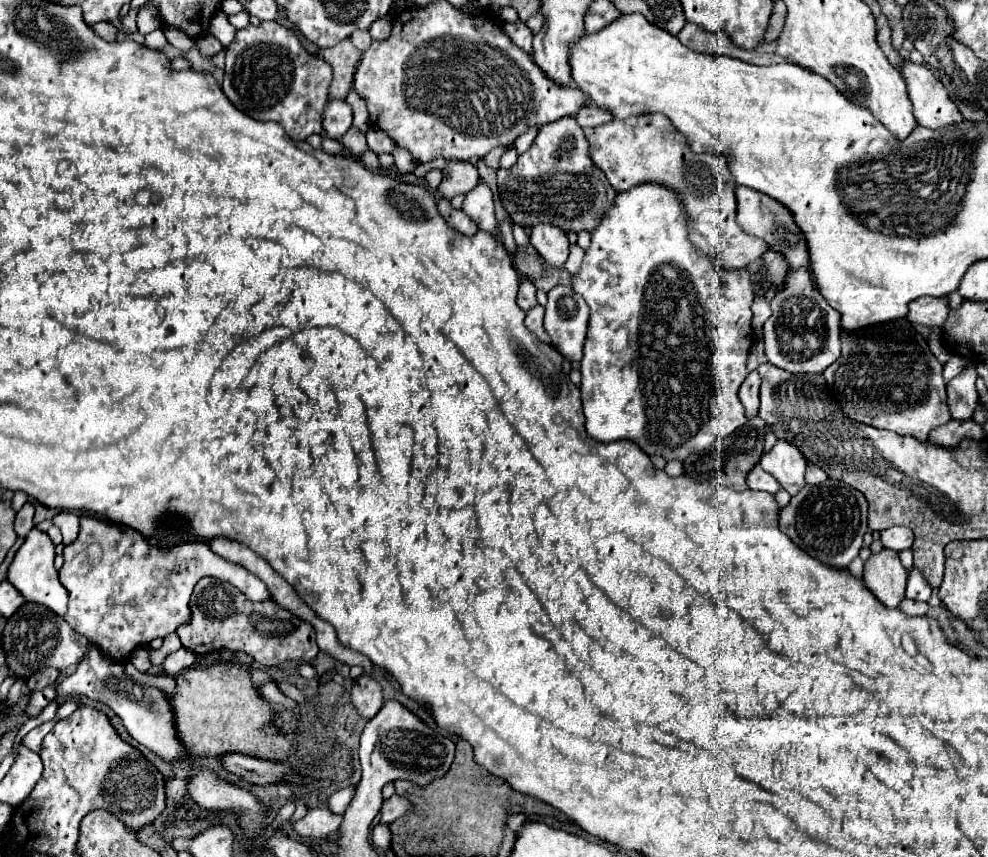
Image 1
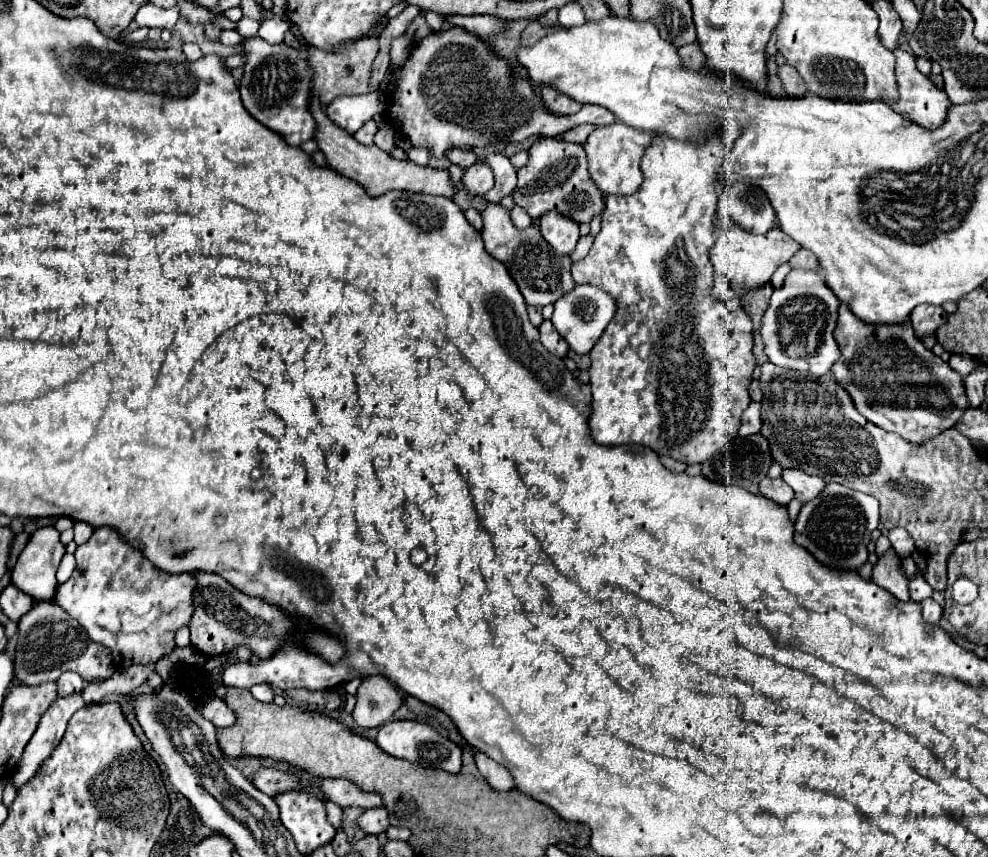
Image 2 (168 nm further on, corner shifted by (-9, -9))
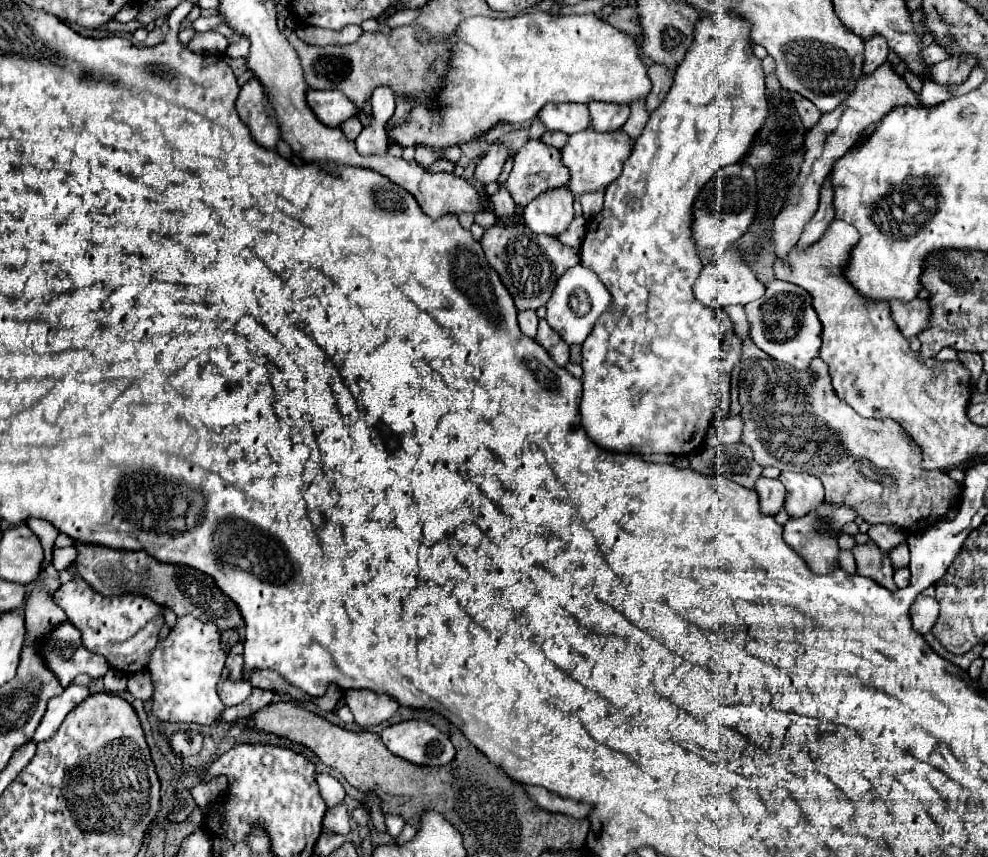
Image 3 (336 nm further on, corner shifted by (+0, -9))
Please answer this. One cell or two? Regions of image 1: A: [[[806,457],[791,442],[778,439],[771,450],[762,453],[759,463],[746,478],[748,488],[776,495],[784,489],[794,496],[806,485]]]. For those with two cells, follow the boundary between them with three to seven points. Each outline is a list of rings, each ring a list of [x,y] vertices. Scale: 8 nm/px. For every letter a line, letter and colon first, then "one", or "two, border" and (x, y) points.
A: two, border (758, 464), (775, 479), (781, 488)

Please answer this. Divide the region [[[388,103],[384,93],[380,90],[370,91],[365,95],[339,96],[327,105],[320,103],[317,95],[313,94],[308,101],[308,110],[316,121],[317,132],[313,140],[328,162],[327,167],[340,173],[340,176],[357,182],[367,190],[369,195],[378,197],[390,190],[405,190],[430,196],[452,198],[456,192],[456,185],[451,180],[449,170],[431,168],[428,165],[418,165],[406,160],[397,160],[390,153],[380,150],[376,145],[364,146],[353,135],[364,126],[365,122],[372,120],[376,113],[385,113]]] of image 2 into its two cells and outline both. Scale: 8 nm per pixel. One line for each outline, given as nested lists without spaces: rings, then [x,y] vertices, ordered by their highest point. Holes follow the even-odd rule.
[[[376,90],[370,91],[369,94],[365,95],[344,95],[336,97],[334,100],[332,100],[332,102],[325,105],[324,109],[329,120],[332,120],[334,124],[346,130],[348,134],[354,135],[357,130],[364,126],[365,122],[372,120],[376,113],[384,114],[387,103],[388,100],[384,97],[384,93],[380,92],[380,90]]]
[[[311,95],[310,101],[308,101],[308,110],[317,126],[317,132],[314,133],[313,140],[316,141],[319,151],[326,156],[327,167],[336,173],[340,173],[340,176],[357,182],[364,187],[364,190],[367,190],[369,195],[378,197],[390,190],[405,190],[446,198],[452,198],[456,194],[456,185],[451,180],[449,170],[418,165],[410,159],[397,160],[390,153],[380,150],[376,145],[364,146],[364,144],[360,144],[353,135],[348,134],[346,130],[328,119],[324,105],[320,103],[317,95]]]

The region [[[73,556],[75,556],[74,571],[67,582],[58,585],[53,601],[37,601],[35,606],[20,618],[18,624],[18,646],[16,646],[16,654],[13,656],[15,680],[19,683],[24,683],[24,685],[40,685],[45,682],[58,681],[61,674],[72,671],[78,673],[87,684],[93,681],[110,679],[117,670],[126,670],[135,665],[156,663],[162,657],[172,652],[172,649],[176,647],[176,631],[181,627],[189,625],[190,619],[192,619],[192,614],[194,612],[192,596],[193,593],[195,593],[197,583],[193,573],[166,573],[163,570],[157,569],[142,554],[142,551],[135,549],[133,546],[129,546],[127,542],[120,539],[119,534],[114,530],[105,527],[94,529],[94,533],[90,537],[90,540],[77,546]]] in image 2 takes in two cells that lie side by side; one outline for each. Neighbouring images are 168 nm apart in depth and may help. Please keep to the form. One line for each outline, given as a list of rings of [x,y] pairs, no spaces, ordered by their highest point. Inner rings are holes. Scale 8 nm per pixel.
[[[105,527],[94,529],[90,540],[77,546],[73,556],[74,571],[67,582],[58,585],[52,602],[68,613],[70,618],[78,621],[92,642],[111,650],[117,670],[156,663],[172,652],[176,647],[176,631],[189,625],[194,612],[192,596],[197,582],[192,572],[166,573],[157,569],[142,551],[129,546],[114,530]]]
[[[37,601],[20,618],[18,646],[13,656],[15,680],[24,685],[40,685],[58,681],[64,672],[76,672],[85,683],[110,679],[117,671],[111,650],[90,640],[85,628],[51,601]]]

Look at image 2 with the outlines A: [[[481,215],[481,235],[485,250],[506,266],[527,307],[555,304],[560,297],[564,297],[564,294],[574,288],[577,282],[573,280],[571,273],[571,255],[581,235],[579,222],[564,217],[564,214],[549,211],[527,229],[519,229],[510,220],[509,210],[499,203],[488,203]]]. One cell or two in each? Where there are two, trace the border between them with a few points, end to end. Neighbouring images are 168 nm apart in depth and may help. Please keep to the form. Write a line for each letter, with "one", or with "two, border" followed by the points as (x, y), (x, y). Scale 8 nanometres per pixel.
A: two, border (536, 222), (543, 239), (557, 253), (570, 255)

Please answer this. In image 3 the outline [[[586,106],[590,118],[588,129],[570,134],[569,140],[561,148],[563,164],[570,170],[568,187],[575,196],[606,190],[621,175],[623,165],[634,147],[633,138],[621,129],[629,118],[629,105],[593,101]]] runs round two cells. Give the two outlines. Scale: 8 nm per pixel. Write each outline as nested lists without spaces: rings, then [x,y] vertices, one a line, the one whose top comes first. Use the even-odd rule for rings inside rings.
[[[589,102],[587,105],[590,124],[588,129],[607,132],[621,129],[630,113],[629,105],[612,105],[605,102]]]
[[[585,129],[570,134],[569,140],[561,148],[561,154],[563,164],[570,170],[571,180],[568,187],[571,193],[580,196],[584,193],[606,190],[607,186],[621,175],[632,147],[634,147],[633,138],[630,138],[622,129],[607,132]]]

